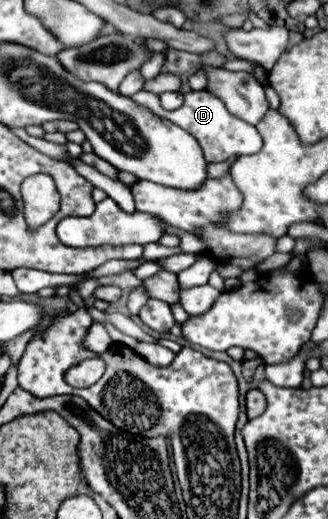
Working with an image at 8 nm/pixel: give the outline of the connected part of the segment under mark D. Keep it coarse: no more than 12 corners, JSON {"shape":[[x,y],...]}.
{"shape":[[189,90],[167,112],[157,94],[135,102],[187,130],[209,164],[259,152],[257,128],[209,90]]}

